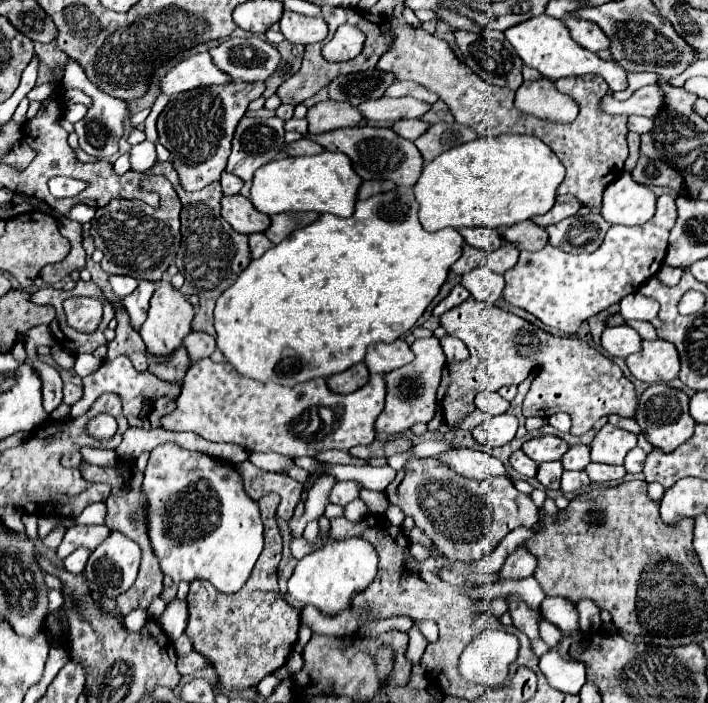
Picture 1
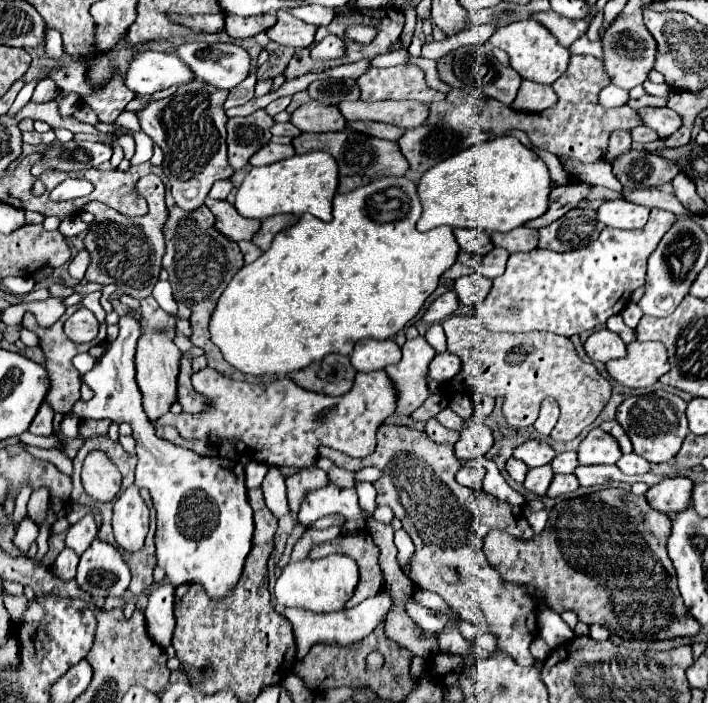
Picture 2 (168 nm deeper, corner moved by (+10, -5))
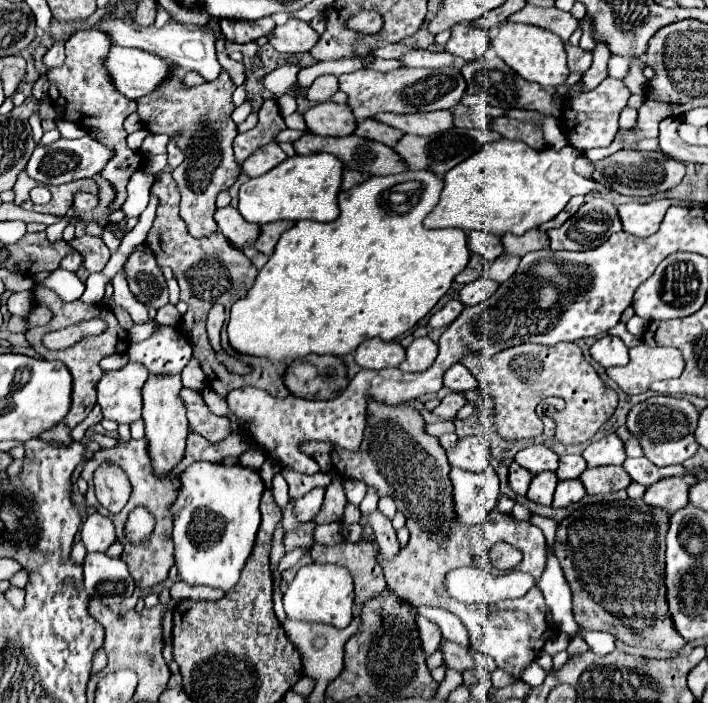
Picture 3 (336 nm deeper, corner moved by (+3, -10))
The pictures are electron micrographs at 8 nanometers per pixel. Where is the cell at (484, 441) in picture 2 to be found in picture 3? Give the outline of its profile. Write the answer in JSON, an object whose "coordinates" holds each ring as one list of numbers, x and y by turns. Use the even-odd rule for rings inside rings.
{"coordinates":[[465,436,457,440,457,444,447,452,447,460,451,466,469,472,483,472,491,460,489,438,485,436]]}

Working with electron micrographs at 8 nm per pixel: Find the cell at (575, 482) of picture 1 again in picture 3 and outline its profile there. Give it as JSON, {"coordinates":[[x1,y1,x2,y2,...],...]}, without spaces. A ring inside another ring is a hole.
{"coordinates":[[563,480,557,484,555,498,553,498,553,508,565,508,573,502,579,502,585,496,585,488,581,480]]}

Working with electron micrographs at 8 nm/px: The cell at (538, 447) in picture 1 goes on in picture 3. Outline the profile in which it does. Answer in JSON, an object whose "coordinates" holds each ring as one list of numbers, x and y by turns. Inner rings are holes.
{"coordinates":[[537,444,519,450,515,456,515,462,519,462,531,474,539,474,543,470,557,470,557,460,559,456,551,448]]}

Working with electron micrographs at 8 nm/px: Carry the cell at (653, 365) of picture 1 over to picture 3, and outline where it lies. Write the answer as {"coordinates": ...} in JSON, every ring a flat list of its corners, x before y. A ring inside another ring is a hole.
{"coordinates":[[645,342,629,348,629,356,631,360,627,366,607,368,607,376,627,394,647,392,649,384,655,380,677,378,685,366,679,350,647,346]]}

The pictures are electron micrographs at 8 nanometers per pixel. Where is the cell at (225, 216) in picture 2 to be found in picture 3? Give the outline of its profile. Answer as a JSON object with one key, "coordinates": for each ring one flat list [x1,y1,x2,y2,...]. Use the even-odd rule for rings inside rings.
{"coordinates":[[225,206,225,208,217,208,215,212,215,222,219,226,219,232,229,240,231,246,235,246,237,250,243,250,247,246,253,246,255,240,259,238,261,226,259,224,251,224,247,222,237,208]]}

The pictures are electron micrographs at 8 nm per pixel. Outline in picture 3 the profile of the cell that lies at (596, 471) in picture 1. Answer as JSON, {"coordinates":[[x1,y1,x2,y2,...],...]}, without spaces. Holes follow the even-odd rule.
{"coordinates":[[601,466,601,468,587,468,579,480,583,482,587,494,603,494,613,490,623,490,629,486,631,478,621,466]]}

